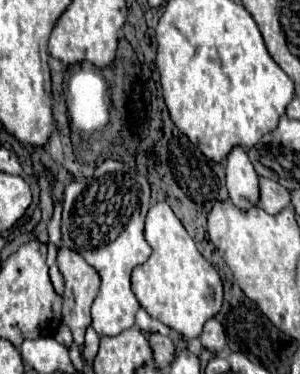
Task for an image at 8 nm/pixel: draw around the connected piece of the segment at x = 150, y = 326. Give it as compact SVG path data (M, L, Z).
M140 308L136 312L136 326L144 332L144 334L152 334L152 332L158 332L158 334L164 334L164 336L170 336L172 330L168 326L164 326L162 322L154 320L144 308Z

